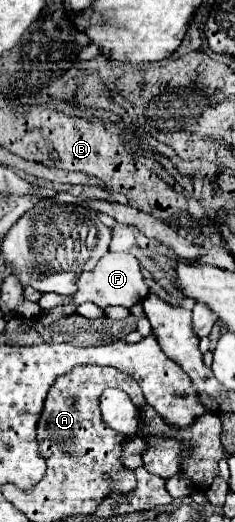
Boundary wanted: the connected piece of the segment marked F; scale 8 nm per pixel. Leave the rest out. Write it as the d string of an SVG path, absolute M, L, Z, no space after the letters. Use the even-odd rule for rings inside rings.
M106 253L94 271L90 273L82 273L78 277L78 291L72 295L74 305L92 301L98 307L106 309L108 305L122 305L122 307L132 307L136 303L140 303L146 295L148 295L148 285L146 279L142 275L140 269L140 261L132 255L132 253Z

